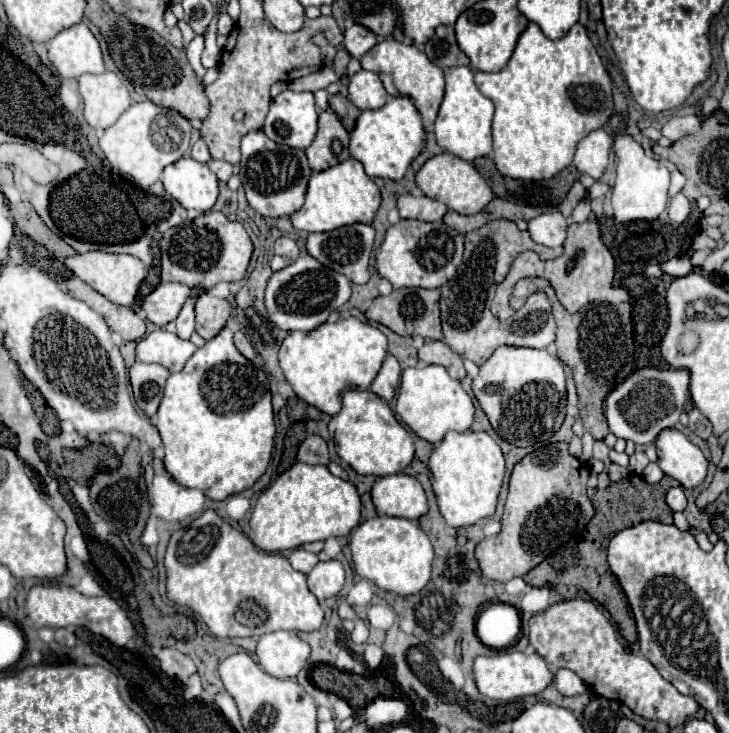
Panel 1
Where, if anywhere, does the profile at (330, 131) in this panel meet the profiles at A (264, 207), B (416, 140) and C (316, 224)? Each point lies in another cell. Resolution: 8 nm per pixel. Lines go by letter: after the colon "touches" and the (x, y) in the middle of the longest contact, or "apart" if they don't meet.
A: touches (307, 160)
B: touches (348, 144)
C: touches (331, 165)

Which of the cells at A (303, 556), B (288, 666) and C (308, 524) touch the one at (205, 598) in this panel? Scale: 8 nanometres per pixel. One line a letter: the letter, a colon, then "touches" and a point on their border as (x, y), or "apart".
A: touches (293, 567)
B: touches (278, 629)
C: touches (259, 547)

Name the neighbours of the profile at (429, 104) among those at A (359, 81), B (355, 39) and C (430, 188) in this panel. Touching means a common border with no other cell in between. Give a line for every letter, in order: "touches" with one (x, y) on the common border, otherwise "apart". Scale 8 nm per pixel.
A: touches (380, 79)
B: touches (369, 49)
C: apart

